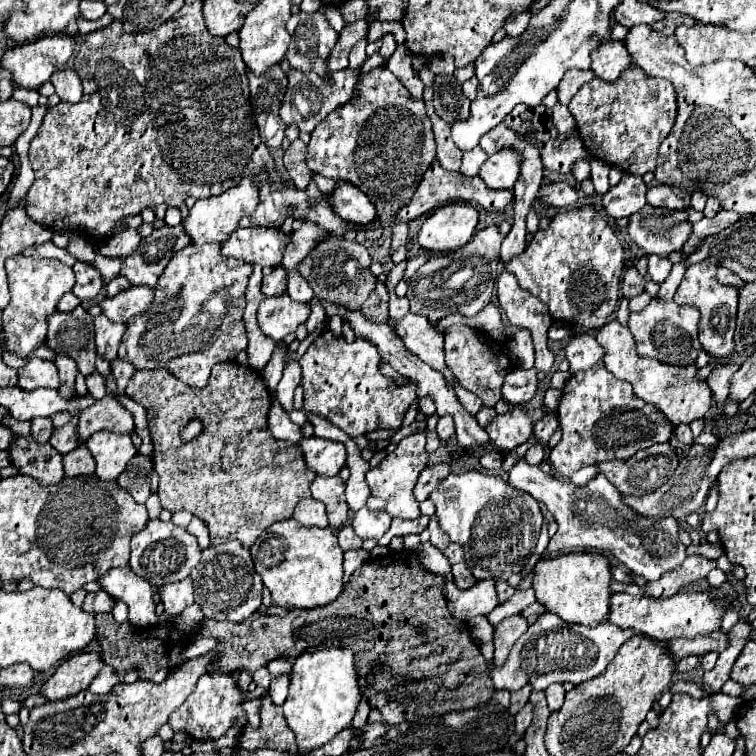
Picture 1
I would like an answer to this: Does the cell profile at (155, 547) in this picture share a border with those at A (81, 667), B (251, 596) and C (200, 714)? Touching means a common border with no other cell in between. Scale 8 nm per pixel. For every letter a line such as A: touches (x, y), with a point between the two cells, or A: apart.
A: apart
B: touches (197, 563)
C: apart

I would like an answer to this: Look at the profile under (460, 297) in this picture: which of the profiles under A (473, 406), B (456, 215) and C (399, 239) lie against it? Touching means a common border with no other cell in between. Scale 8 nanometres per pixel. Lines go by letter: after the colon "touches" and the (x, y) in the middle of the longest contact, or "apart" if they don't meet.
A: apart
B: touches (454, 249)
C: apart

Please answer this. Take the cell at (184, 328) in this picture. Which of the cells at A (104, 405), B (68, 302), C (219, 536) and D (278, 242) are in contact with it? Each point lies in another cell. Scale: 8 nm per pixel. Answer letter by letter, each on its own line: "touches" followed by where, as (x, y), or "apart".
A: apart
B: apart
C: touches (180, 379)
D: touches (233, 257)

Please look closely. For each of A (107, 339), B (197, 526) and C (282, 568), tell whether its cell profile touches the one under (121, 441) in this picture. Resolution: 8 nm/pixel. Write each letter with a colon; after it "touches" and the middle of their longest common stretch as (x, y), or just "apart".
A: apart
B: apart
C: apart

